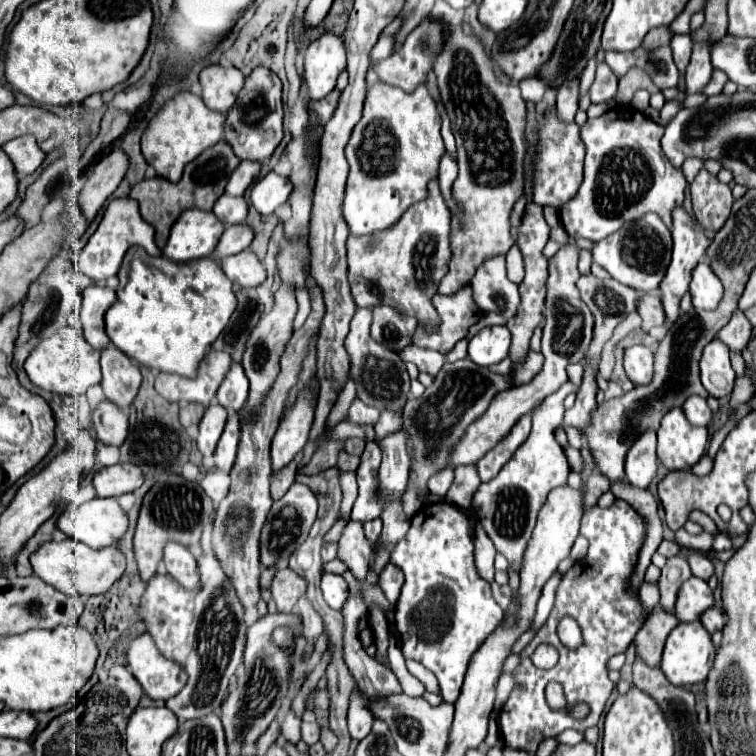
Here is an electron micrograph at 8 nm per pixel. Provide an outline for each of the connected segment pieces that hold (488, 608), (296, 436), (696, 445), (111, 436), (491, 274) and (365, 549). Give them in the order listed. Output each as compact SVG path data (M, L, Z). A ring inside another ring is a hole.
M446 501L424 505L412 517L406 537L394 545L390 563L400 567L406 577L396 605L402 653L430 669L438 679L442 699L456 703L472 655L504 619L504 611L492 597L490 583L476 573L468 517ZM424 509L440 511L441 516L432 516L432 511Z
M306 393L306 405L298 405L286 421L280 423L274 439L272 439L272 451L270 451L270 461L272 461L272 473L278 473L284 469L296 453L300 453L308 441L308 431L312 427L314 419L314 407L312 407L312 395Z
M680 407L662 417L658 429L658 459L670 471L692 469L708 447L706 427L694 427Z
M100 401L92 411L92 429L100 443L120 447L128 433L128 415L112 401Z
M492 257L490 261L484 261L472 277L470 287L474 303L482 311L496 311L510 319L520 305L518 285L506 277L504 257Z
M348 521L338 541L338 559L350 569L350 573L358 583L366 581L366 575L370 571L370 557L372 545L366 541L362 533L362 523Z

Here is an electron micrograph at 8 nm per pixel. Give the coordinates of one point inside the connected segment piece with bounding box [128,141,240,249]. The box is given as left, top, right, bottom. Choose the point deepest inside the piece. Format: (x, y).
(161, 201)

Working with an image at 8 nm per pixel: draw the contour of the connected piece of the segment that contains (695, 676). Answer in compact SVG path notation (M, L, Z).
M700 621L694 623L680 623L666 639L666 647L662 653L662 663L660 669L664 671L664 675L668 677L670 683L674 685L694 685L694 683L702 683L708 677L708 671L712 669L716 657L716 647L712 643L710 633L704 629L704 625Z

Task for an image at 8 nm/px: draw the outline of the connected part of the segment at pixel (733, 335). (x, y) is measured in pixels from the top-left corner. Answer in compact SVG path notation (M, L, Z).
M736 309L732 313L732 319L728 321L728 325L718 333L718 337L734 351L742 351L744 345L750 341L750 333L752 333L752 323L746 319L746 315Z

